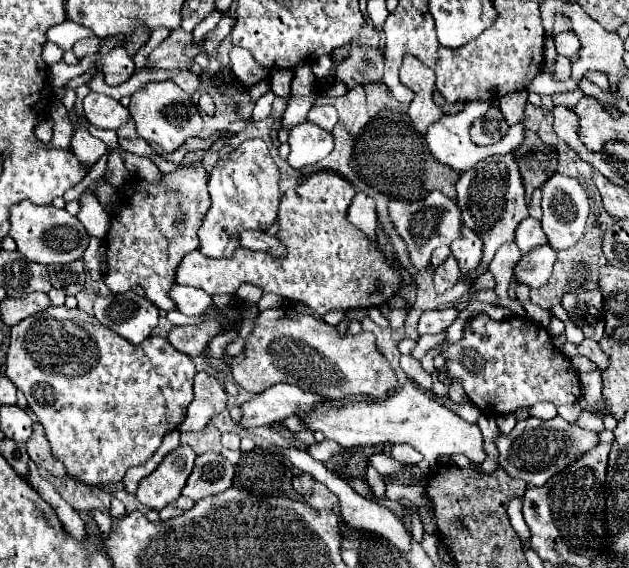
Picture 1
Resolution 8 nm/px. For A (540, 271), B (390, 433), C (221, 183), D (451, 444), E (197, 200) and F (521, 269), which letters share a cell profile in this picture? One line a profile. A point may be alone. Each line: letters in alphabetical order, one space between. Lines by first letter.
A F
B D
C
E

